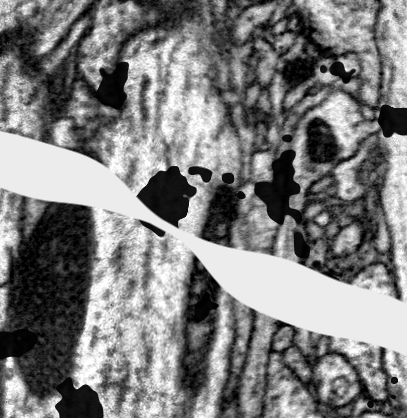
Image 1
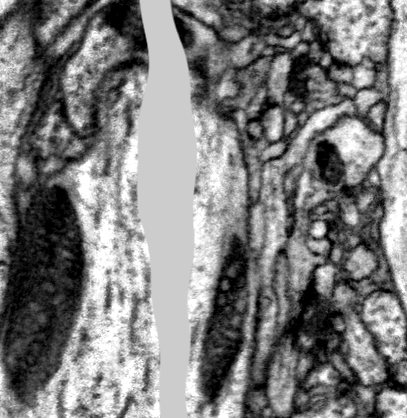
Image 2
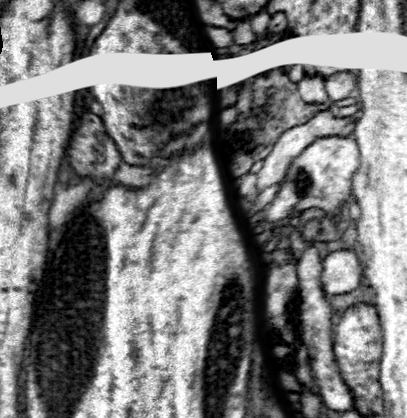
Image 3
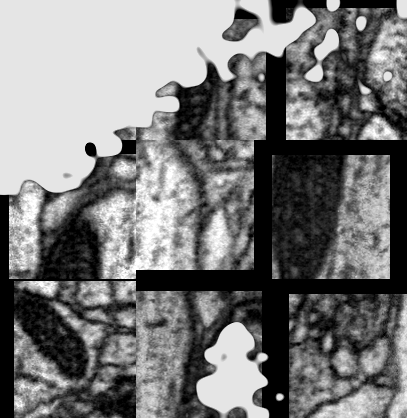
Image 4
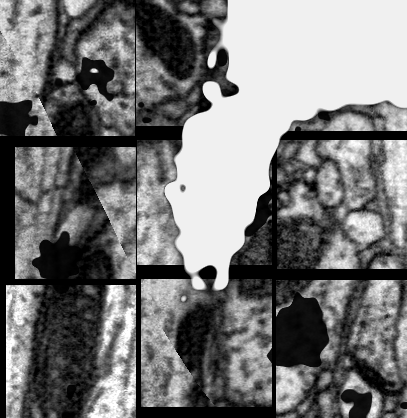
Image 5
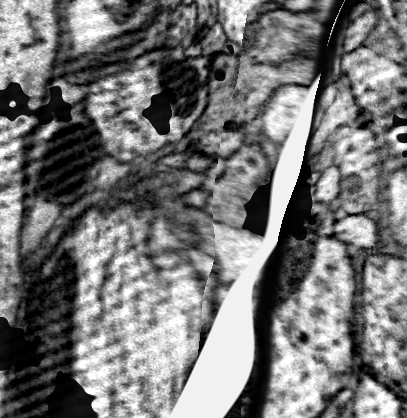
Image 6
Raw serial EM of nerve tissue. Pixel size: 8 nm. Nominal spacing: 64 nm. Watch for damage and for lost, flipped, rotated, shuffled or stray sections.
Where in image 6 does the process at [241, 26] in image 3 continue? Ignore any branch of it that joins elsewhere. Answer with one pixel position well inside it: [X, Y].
[214, 41]

